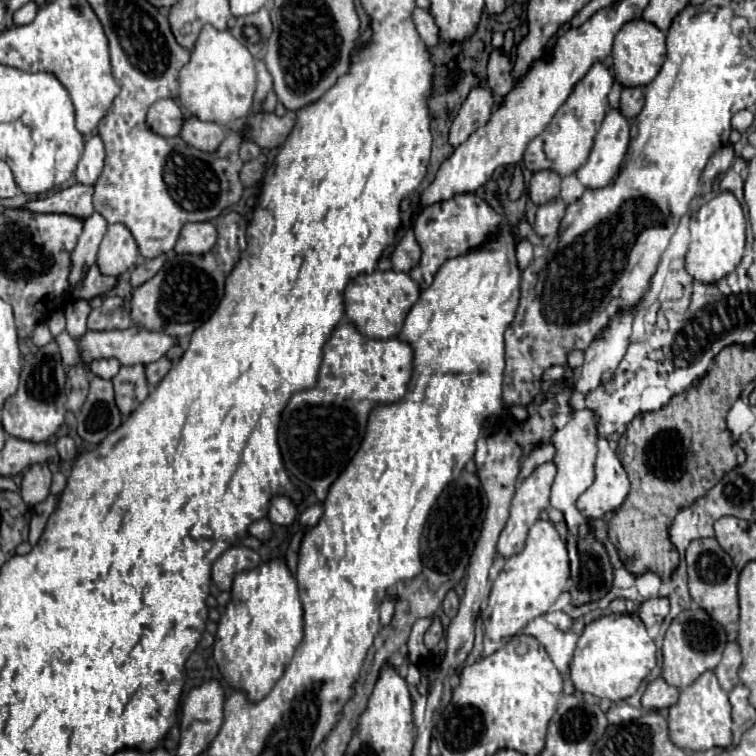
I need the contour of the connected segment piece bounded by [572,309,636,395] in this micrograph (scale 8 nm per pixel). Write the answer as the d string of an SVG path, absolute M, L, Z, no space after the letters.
M636 309L612 319L612 323L600 333L600 337L584 351L584 365L578 379L574 379L574 391L586 395L614 375L620 359L628 349L634 311Z

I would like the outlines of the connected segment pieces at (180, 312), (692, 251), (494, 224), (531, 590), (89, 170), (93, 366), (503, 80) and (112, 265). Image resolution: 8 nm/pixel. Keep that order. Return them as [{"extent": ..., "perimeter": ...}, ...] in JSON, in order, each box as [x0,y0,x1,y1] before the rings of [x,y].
[{"extent":[130,213,246,337],"perimeter":[[[238,213],[220,215],[216,221],[218,243],[204,255],[174,255],[168,263],[146,283],[132,291],[130,299],[130,317],[136,327],[148,331],[162,331],[172,337],[190,335],[200,327],[218,307],[224,281],[236,265],[240,253],[246,249],[246,219]]]},{"extent":[686,191,746,283],"perimeter":[[[730,191],[718,193],[690,217],[690,247],[686,253],[686,271],[700,283],[716,283],[736,269],[744,255],[746,219],[742,205]]]},{"extent":[410,193,502,289],"perimeter":[[[472,193],[454,195],[452,199],[424,207],[414,221],[414,233],[422,247],[422,259],[410,271],[410,277],[416,279],[416,283],[420,283],[422,289],[428,289],[432,285],[436,271],[440,269],[440,265],[446,259],[464,255],[472,247],[482,245],[488,237],[496,235],[500,221],[502,221],[502,215],[498,215],[486,201],[482,201],[480,197],[476,197]]]},{"extent":[482,521,570,641],"perimeter":[[[536,521],[526,537],[526,545],[520,553],[506,559],[506,565],[492,585],[490,599],[482,611],[484,633],[492,641],[500,641],[518,633],[528,621],[544,615],[558,595],[564,591],[570,577],[570,565],[566,543],[560,539],[552,521]]]},{"extent":[76,135,104,185],"perimeter":[[[92,135],[84,145],[82,159],[78,161],[76,167],[76,177],[84,185],[94,185],[102,173],[102,167],[104,167],[104,143],[100,135]]]},{"extent":[88,359,120,379],"perimeter":[[[98,359],[98,361],[92,361],[88,367],[94,375],[100,375],[102,379],[112,379],[120,369],[120,361],[118,359]]]},{"extent":[488,49,512,97],"perimeter":[[[494,49],[488,59],[488,87],[496,97],[504,97],[512,89],[512,59],[504,49]]]},{"extent":[98,223,136,275],"perimeter":[[[114,223],[108,227],[100,249],[98,249],[98,267],[104,275],[122,275],[136,265],[136,241],[130,229],[122,223]]]}]

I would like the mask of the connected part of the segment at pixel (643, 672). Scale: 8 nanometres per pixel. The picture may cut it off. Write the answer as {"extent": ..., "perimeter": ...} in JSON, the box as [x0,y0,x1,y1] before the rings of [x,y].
{"extent":[570,615,656,701],"perimeter":[[[604,615],[588,623],[578,639],[570,665],[574,687],[582,693],[622,701],[634,695],[656,667],[656,645],[636,615]]]}

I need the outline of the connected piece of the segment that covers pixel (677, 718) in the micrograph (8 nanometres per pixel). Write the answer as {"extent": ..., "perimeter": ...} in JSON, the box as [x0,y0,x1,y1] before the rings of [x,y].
{"extent":[668,671,732,751],"perimeter":[[[706,671],[696,683],[680,691],[680,699],[670,707],[668,729],[670,739],[680,749],[706,751],[712,747],[728,747],[732,743],[732,719],[730,719],[730,701],[728,693],[720,687],[716,675]]]}

